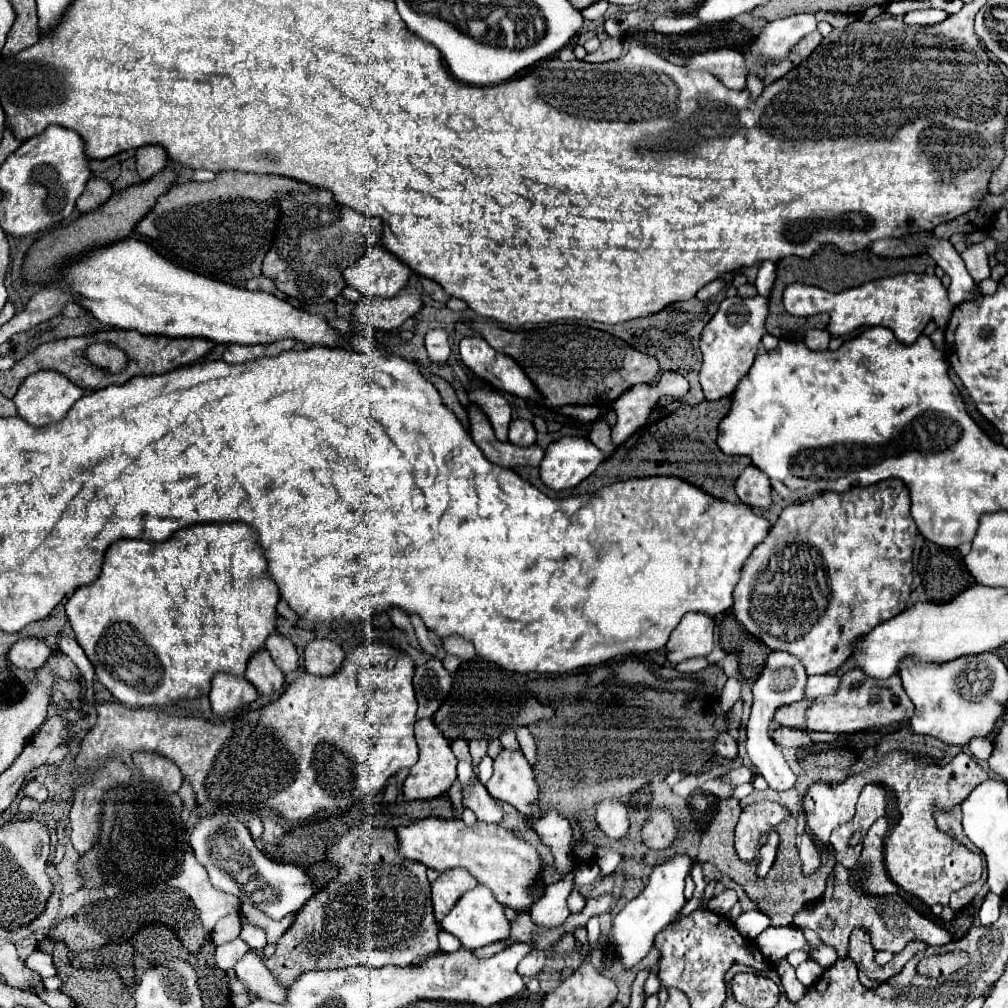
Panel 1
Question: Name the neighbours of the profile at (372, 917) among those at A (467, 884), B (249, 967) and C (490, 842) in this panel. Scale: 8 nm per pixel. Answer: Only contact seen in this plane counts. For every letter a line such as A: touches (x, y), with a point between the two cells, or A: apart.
A: touches (432, 904)
B: touches (269, 970)
C: touches (413, 860)

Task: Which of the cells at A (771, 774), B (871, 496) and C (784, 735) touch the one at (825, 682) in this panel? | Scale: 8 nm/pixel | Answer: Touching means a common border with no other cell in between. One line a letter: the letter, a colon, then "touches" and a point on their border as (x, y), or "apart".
A: touches (804, 687)
B: touches (819, 674)
C: apart

